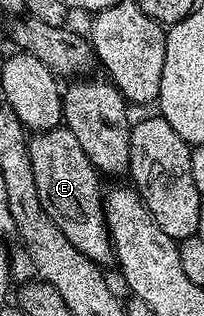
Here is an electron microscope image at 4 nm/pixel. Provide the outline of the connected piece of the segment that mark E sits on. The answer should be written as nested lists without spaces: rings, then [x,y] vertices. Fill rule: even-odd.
[[[59,127],[33,134],[29,138],[29,142],[32,177],[36,179],[36,195],[40,195],[40,203],[44,207],[44,211],[48,211],[52,223],[56,223],[56,227],[60,227],[64,239],[68,239],[68,243],[72,243],[72,247],[76,247],[76,251],[80,251],[80,255],[84,255],[99,267],[106,267],[109,261],[111,264],[112,242],[110,229],[106,226],[104,189],[103,186],[98,186],[100,174],[88,159],[88,155],[84,155],[84,150],[81,149],[76,135],[72,135],[72,131],[68,131],[64,127]]]

